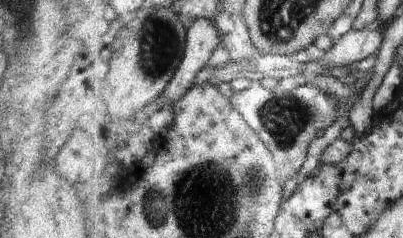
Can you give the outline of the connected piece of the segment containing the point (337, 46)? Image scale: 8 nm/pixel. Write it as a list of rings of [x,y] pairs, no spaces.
[[[352,28],[326,52],[324,60],[328,65],[348,66],[377,56],[385,43],[382,30],[357,30]]]

